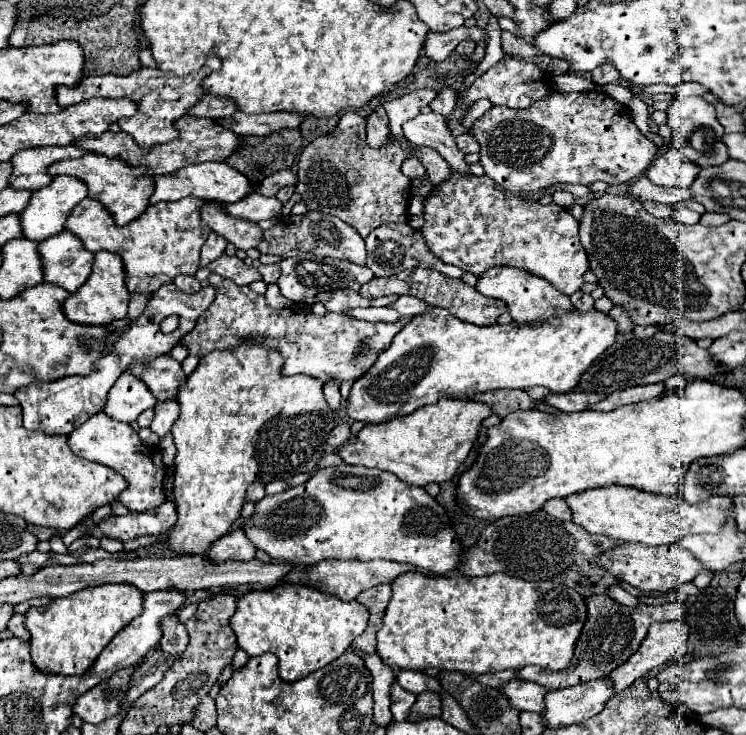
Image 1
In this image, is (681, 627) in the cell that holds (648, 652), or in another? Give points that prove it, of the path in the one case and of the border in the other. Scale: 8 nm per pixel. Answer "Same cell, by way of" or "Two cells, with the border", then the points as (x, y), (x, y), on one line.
Same cell, by way of (668, 641)

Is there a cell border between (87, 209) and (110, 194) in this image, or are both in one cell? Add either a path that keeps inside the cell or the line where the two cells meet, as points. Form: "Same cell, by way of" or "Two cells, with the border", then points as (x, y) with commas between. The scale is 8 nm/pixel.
Two cells, with the border (88, 197), (100, 202), (114, 217), (114, 222), (118, 226), (125, 226), (128, 222), (139, 218), (149, 205)

